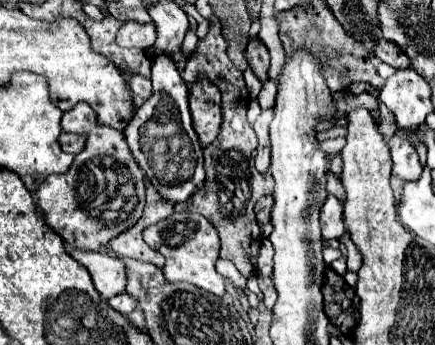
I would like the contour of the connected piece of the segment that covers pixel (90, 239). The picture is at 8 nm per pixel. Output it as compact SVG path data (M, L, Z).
M86 103L70 109L62 117L62 129L70 133L86 133L88 141L82 153L74 157L66 175L50 175L38 189L38 207L66 243L76 249L98 251L106 247L114 237L128 231L142 217L146 205L144 171L134 161L126 139L120 131L110 127L98 127L94 123L94 111Z

